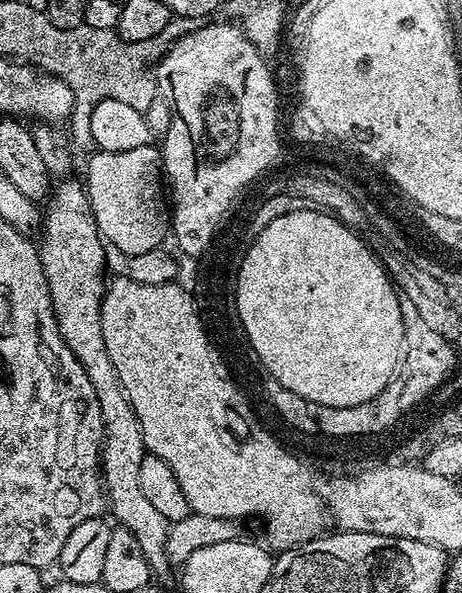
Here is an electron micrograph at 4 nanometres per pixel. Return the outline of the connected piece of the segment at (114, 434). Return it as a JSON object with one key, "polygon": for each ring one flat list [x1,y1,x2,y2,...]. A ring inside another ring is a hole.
{"polygon":[[69,177,52,188,51,198,43,211,43,222,39,230,39,254,45,276,49,282,49,292,53,298,53,312,59,325,63,341,75,353,83,365,95,393,99,397,99,407,105,422,105,441,101,445,101,477,107,492,107,507,117,518,116,522,135,533,135,541,149,562,149,570,154,576,165,575,171,570,167,557,167,533,169,520,158,513,151,500,143,494,139,485,139,465,143,465,145,442,141,426,131,404,115,373,115,365,107,357,101,328,101,301,105,295,105,249,101,233,97,230,86,188,76,178]]}

